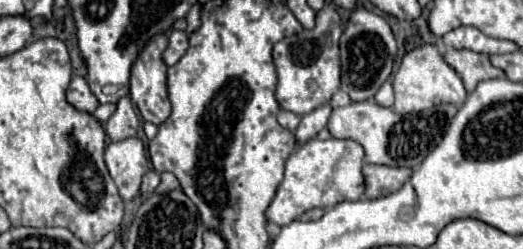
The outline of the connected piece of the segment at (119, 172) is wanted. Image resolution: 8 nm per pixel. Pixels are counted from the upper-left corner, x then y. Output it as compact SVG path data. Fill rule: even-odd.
M139 138L111 142L105 150L105 164L119 188L119 196L129 202L139 192L141 178L147 172L147 156Z

